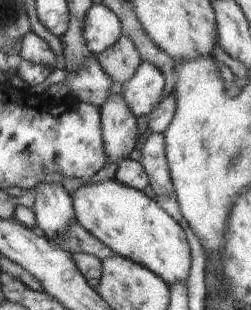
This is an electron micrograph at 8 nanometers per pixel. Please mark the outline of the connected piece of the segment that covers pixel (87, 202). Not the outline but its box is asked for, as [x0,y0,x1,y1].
[70,179,191,287]

